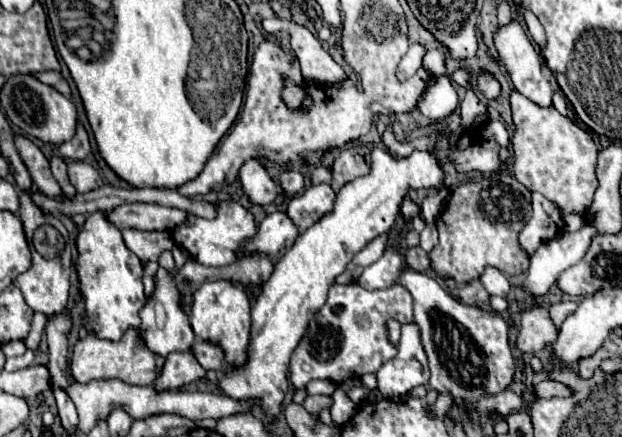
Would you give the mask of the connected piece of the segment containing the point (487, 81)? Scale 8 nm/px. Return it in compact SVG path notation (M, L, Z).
M484 74L484 76L480 78L480 90L482 90L484 96L490 98L490 100L500 96L500 84L498 84L490 74Z

